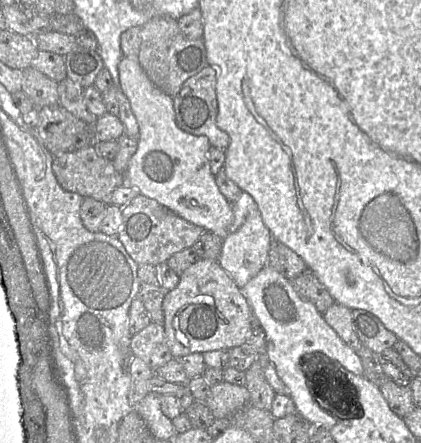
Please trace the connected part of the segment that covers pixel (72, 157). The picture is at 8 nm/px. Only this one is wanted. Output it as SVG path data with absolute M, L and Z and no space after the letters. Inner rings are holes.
M96 145L54 156L53 172L65 190L78 193L84 198L94 198L107 205L111 204L112 193L126 183L125 175L115 169L113 160L108 160L97 152Z

